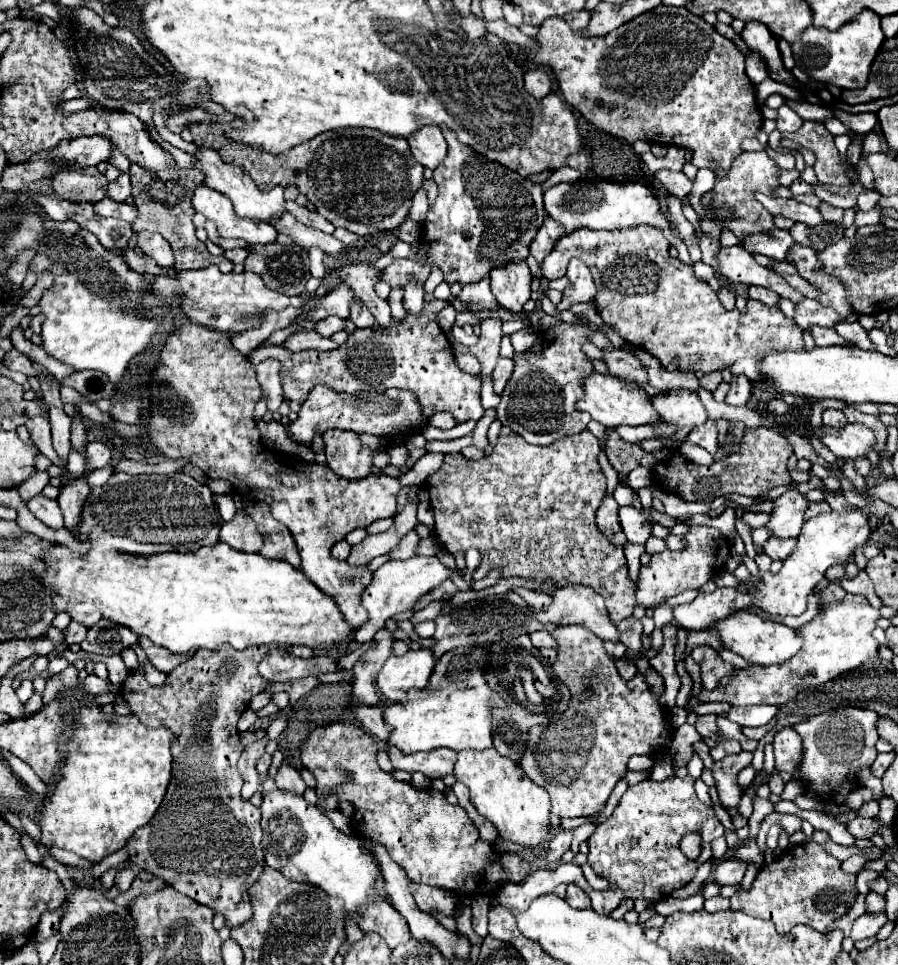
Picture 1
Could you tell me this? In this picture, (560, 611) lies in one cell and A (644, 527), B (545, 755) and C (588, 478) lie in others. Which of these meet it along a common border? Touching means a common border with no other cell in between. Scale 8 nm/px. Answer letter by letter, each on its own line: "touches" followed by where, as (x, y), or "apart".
A: apart
B: touches (581, 626)
C: touches (595, 592)

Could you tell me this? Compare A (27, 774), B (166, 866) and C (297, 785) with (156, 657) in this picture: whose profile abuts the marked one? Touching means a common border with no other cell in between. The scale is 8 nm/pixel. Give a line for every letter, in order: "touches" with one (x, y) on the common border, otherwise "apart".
A: apart
B: touches (182, 662)
C: apart

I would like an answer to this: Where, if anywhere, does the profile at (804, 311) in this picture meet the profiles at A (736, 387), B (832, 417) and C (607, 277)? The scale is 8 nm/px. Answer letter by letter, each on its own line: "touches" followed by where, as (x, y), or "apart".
A: apart
B: apart
C: touches (797, 324)

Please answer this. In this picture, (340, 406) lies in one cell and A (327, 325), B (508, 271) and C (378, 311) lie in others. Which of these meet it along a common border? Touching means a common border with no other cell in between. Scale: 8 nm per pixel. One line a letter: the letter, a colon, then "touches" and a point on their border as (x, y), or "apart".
A: apart
B: apart
C: apart

